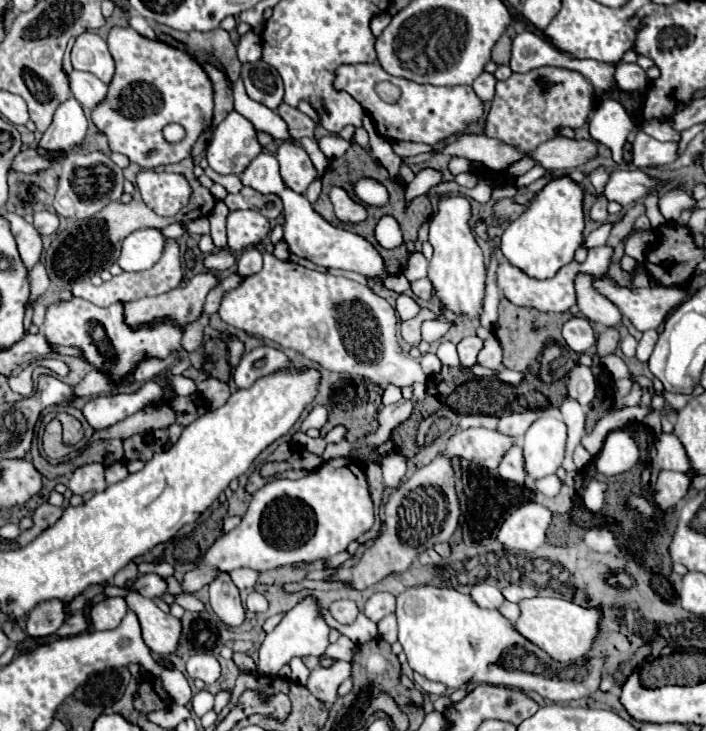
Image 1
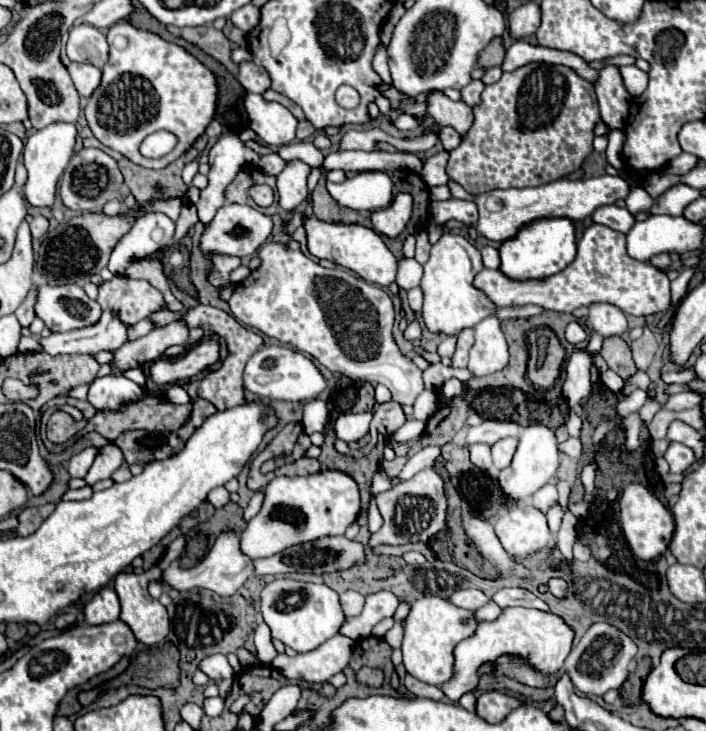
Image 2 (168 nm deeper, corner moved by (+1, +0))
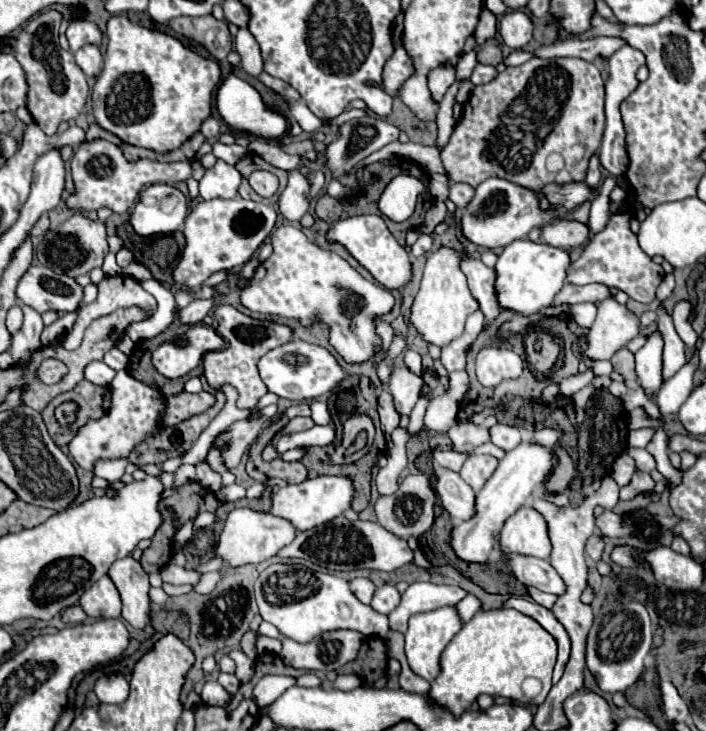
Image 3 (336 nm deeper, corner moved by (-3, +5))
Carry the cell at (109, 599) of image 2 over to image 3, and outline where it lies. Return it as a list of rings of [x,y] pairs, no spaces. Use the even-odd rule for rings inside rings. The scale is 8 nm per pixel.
[[[109,576],[97,580],[81,596],[81,608],[91,618],[119,618],[121,616],[121,598]]]

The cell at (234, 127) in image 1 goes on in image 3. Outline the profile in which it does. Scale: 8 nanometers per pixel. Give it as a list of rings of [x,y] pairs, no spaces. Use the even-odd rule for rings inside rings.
[[[217,160],[217,164],[211,170],[207,170],[203,180],[199,182],[199,194],[203,200],[235,198],[239,184],[241,184],[239,170],[223,160]]]

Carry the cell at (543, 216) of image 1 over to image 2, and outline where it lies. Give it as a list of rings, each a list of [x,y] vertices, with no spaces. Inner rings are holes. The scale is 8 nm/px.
[[[539,219],[523,227],[515,239],[501,243],[501,265],[499,271],[509,279],[527,281],[527,279],[547,279],[555,273],[561,273],[577,253],[575,227],[569,219]]]

